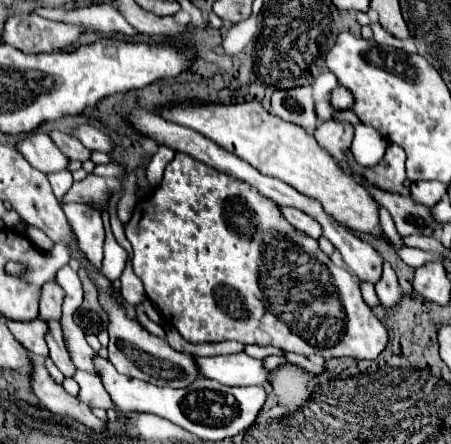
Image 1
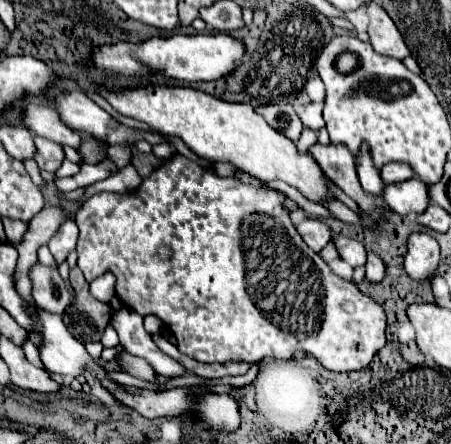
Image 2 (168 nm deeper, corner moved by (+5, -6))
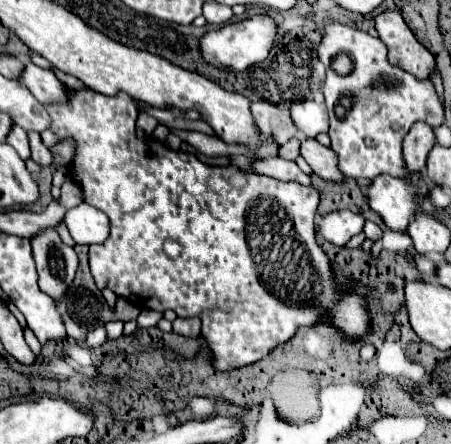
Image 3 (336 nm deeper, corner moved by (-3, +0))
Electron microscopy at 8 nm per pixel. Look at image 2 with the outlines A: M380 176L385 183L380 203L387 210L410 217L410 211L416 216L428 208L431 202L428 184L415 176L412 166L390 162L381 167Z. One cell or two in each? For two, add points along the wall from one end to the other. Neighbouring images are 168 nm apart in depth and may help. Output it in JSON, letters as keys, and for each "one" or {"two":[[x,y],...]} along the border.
{"A":{"two":[[415,176],[406,180],[385,184]]}}

